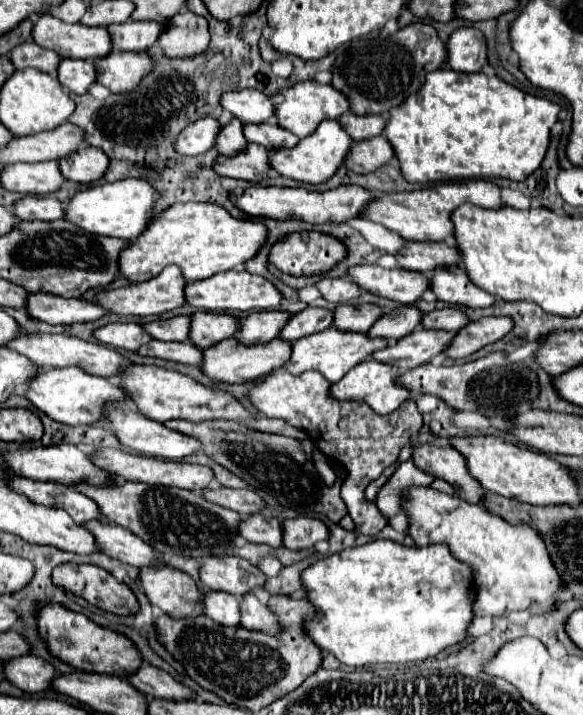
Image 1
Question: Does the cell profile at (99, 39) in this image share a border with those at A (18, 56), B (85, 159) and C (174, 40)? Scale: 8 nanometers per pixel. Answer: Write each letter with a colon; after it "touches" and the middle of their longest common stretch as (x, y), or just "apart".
A: touches (47, 48)
B: apart
C: apart

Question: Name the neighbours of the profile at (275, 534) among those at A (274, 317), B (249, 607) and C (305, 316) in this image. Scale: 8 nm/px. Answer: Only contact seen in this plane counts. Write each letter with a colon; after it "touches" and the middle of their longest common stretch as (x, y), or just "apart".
A: apart
B: apart
C: apart

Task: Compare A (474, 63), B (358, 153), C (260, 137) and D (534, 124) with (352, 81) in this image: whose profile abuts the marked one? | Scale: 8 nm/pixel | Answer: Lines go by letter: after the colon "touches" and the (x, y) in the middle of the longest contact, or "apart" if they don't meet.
A: touches (447, 52)
B: apart
C: apart
D: touches (418, 90)

